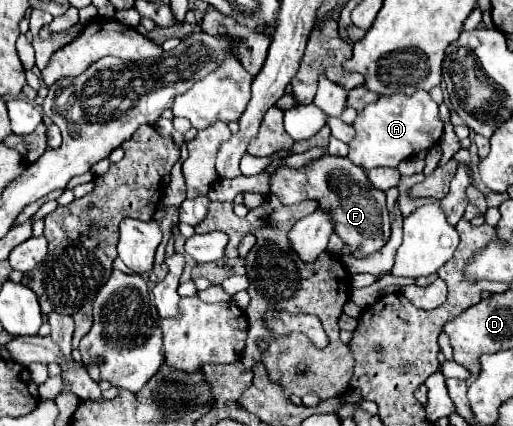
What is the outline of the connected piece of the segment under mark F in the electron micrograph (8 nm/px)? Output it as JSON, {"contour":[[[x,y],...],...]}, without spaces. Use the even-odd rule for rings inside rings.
{"contour":[[[320,157],[302,169],[278,169],[270,181],[270,191],[280,197],[284,205],[294,205],[304,199],[316,199],[322,209],[334,215],[334,231],[350,247],[352,257],[364,259],[382,249],[390,239],[390,219],[386,209],[386,195],[370,185],[366,171],[346,157]]]}

